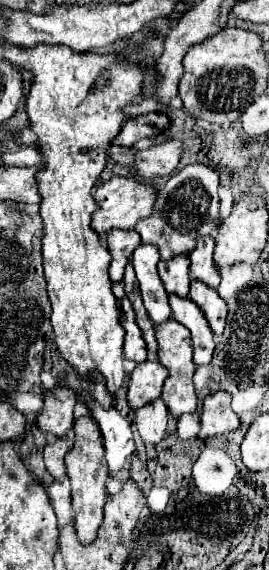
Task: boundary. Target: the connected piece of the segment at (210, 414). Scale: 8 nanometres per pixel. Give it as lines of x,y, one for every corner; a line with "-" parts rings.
218,391
218,393
212,393
204,399
198,439
222,435
222,433
234,431
238,427
240,427
240,419
230,409
230,393

